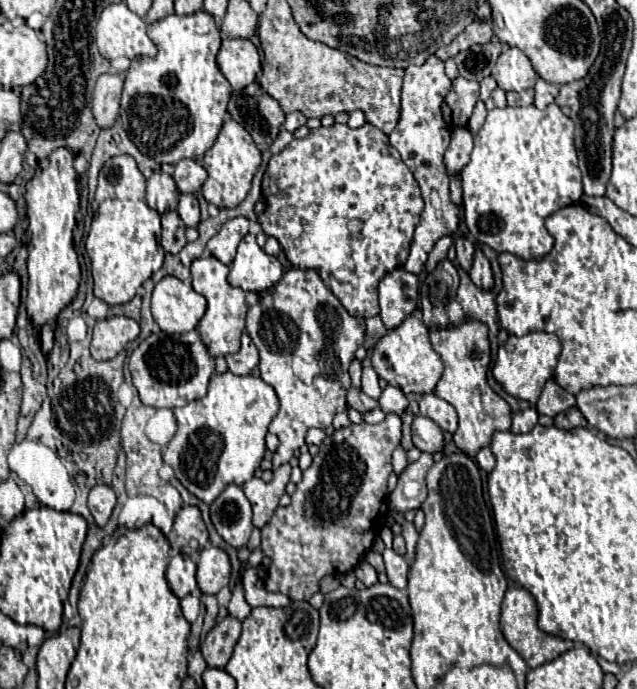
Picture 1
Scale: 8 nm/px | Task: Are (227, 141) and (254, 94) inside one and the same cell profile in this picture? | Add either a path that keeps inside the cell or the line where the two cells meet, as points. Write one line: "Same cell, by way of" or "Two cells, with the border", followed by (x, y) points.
Two cells, with the border (228, 117), (238, 122), (240, 126), (244, 127), (244, 130), (248, 131), (248, 134), (252, 135), (254, 142), (256, 142), (258, 148), (261, 151)

